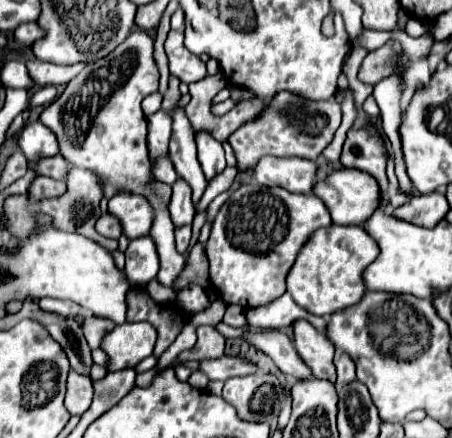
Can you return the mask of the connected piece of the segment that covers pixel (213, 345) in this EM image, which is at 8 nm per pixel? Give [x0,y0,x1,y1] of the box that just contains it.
[169,327,225,367]

